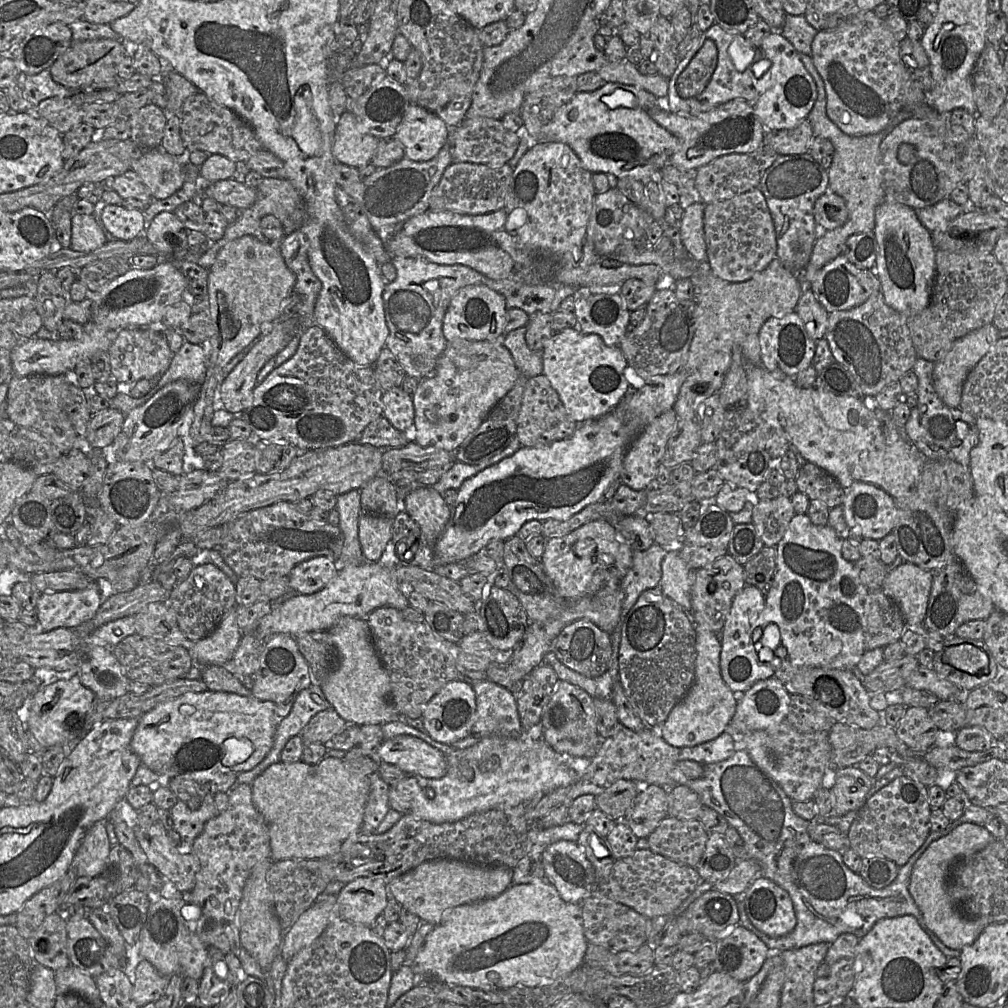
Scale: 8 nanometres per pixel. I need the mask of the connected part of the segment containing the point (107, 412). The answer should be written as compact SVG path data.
M113 407L98 412L89 421L86 439L95 449L110 448L122 429L125 417Z

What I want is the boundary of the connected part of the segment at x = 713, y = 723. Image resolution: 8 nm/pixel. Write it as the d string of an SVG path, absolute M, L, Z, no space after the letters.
M695 623L696 631L696 659L695 659L695 678L685 697L671 710L667 719L659 727L659 735L671 746L674 747L693 747L717 738L724 733L730 725L735 713L738 694L744 692L733 692L725 683L720 669L721 643L716 638L715 632Z

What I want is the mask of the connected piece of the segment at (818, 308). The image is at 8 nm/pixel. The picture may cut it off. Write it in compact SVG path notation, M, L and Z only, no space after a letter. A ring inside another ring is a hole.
M811 289L801 292L794 312L800 317L808 336L812 339L814 352L810 363L812 365L816 349L815 340L825 338L827 332L828 312L817 301Z

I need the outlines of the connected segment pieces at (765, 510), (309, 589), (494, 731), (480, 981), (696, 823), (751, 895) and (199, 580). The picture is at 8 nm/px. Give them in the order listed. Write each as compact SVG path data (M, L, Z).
M780 495L770 500L760 500L753 507L752 523L764 546L777 546L790 521L797 514L791 501L792 496Z
M318 556L294 566L289 572L289 586L297 594L313 594L326 586L338 571L341 564Z
M488 680L470 681L470 684L474 690L476 699L474 724L470 735L452 743L451 746L453 748L466 749L475 745L480 739L489 736L514 737L522 740L525 740L526 737L536 742L545 742L540 722L528 730L522 728L517 710L516 697L512 692Z
M542 879L528 884L511 884L497 897L448 910L442 922L426 937L411 968L418 977L485 991L501 991L514 986L545 986L581 967L587 946L581 904L565 902L555 886Z
M666 817L648 836L648 843L654 853L696 869L708 838L699 820Z
M764 877L755 879L746 890L745 910L754 927L772 938L791 933L797 925L789 893Z
M211 563L193 565L189 575L178 580L170 591L168 604L173 609L178 625L189 641L197 641L209 635L236 604L236 588L233 582L217 566Z

